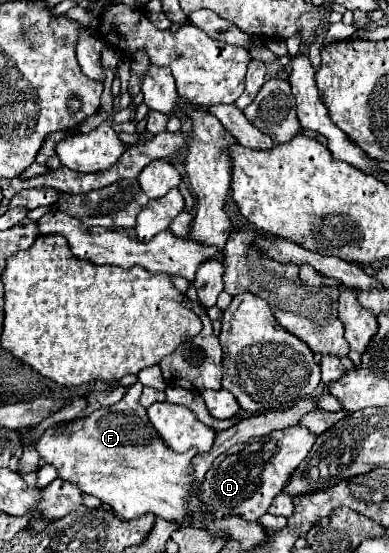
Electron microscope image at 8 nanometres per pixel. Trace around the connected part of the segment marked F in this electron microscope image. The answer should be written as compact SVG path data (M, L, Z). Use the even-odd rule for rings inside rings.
M136 382L134 386L128 388L128 394L118 404L100 408L84 420L68 422L66 426L48 428L42 434L42 438L36 442L36 450L40 452L40 456L44 458L46 464L52 464L58 470L58 476L62 480L70 480L76 486L80 486L80 490L84 494L96 496L104 504L110 504L114 508L114 512L126 520L138 518L146 512L152 512L160 518L166 518L172 522L186 522L184 516L186 516L186 504L188 504L188 510L190 510L188 522L192 522L192 516L200 510L200 490L196 490L196 494L192 494L188 498L186 498L186 494L192 492L190 462L198 450L188 450L184 454L176 454L162 442L162 438L156 434L154 426L150 424L146 410L138 404L142 388L144 386L140 382Z

